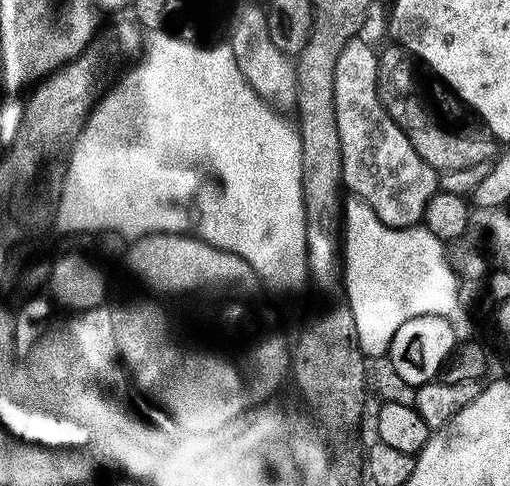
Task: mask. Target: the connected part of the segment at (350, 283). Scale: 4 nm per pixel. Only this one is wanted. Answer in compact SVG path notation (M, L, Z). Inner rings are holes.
M349 195L344 202L344 227L342 229L342 292L345 292L348 309L352 311L356 327L356 343L365 357L387 357L388 347L398 334L402 322L419 316L447 316L460 308L461 281L448 263L445 241L434 238L423 226L414 228L391 228L386 226L357 196Z

